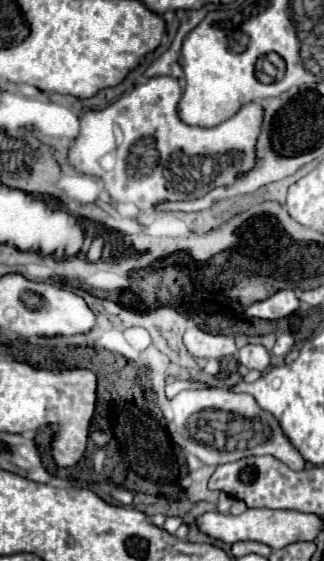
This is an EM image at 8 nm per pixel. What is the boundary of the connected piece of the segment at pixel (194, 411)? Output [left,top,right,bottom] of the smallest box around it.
[168,387,304,471]

